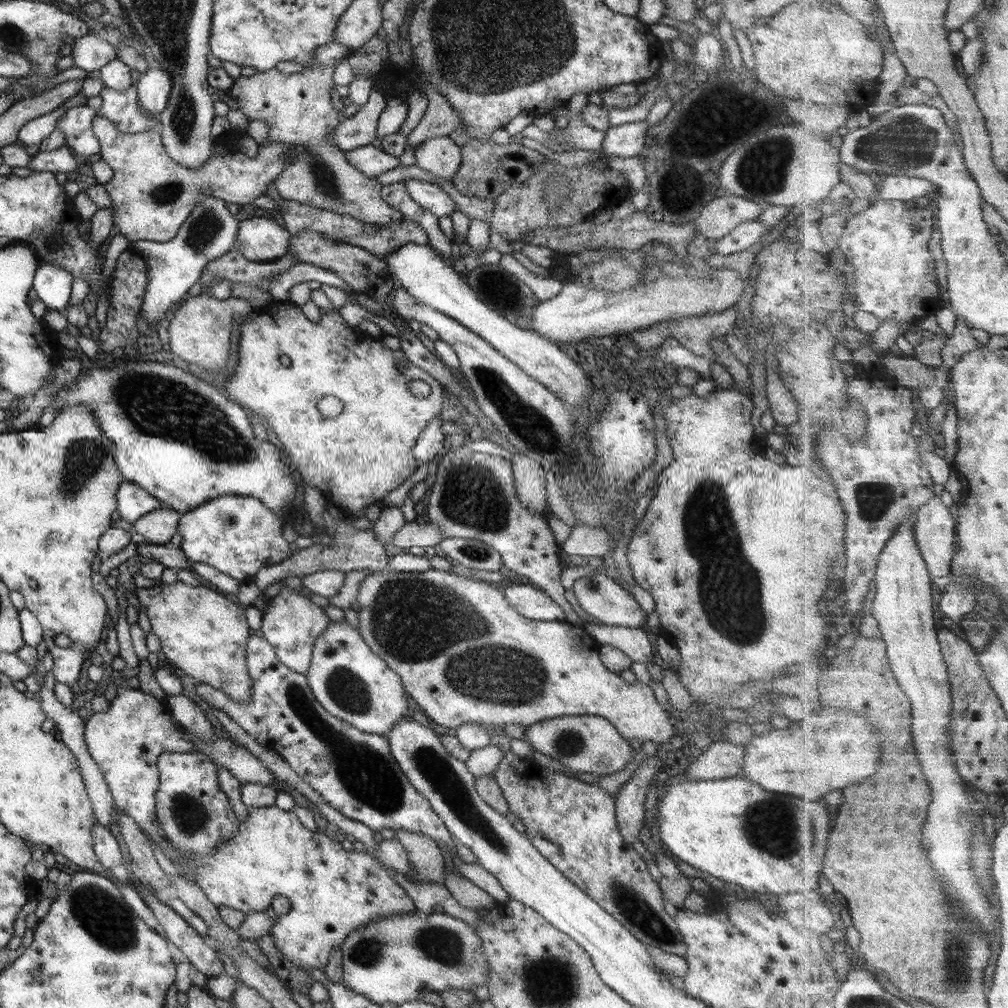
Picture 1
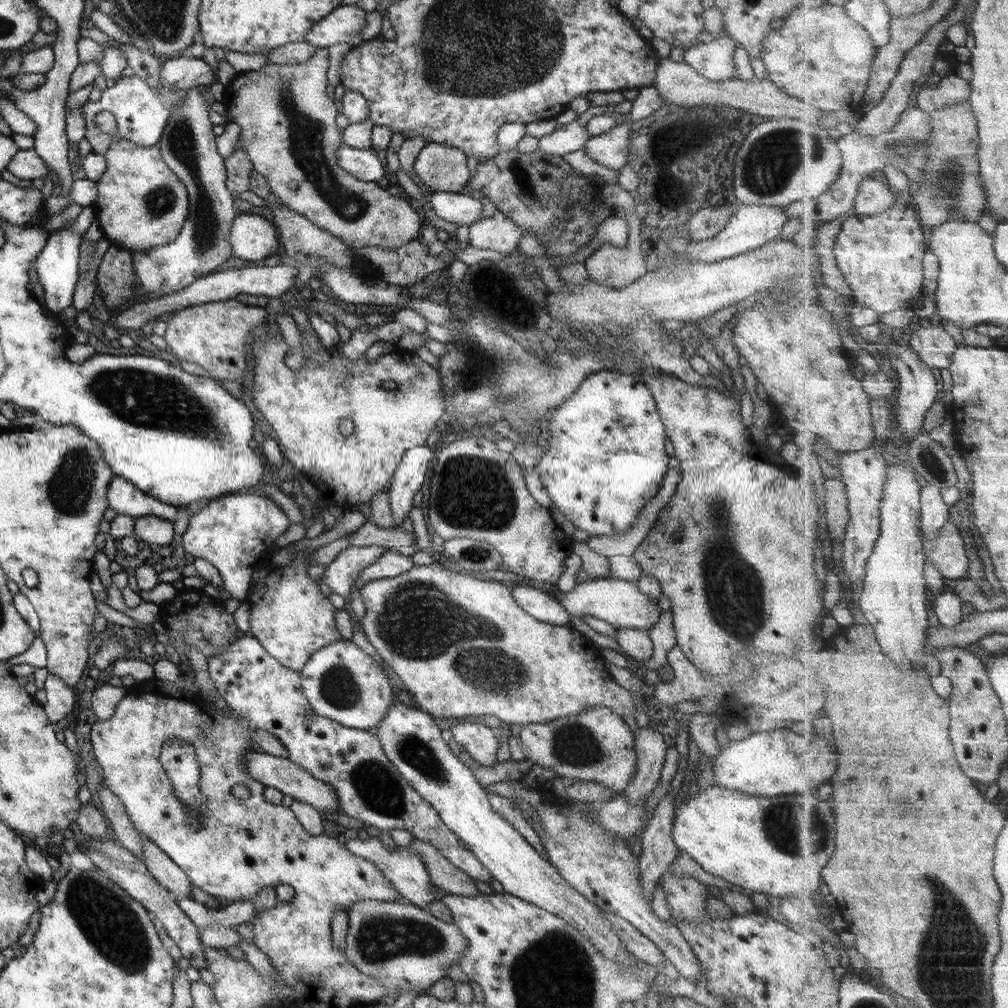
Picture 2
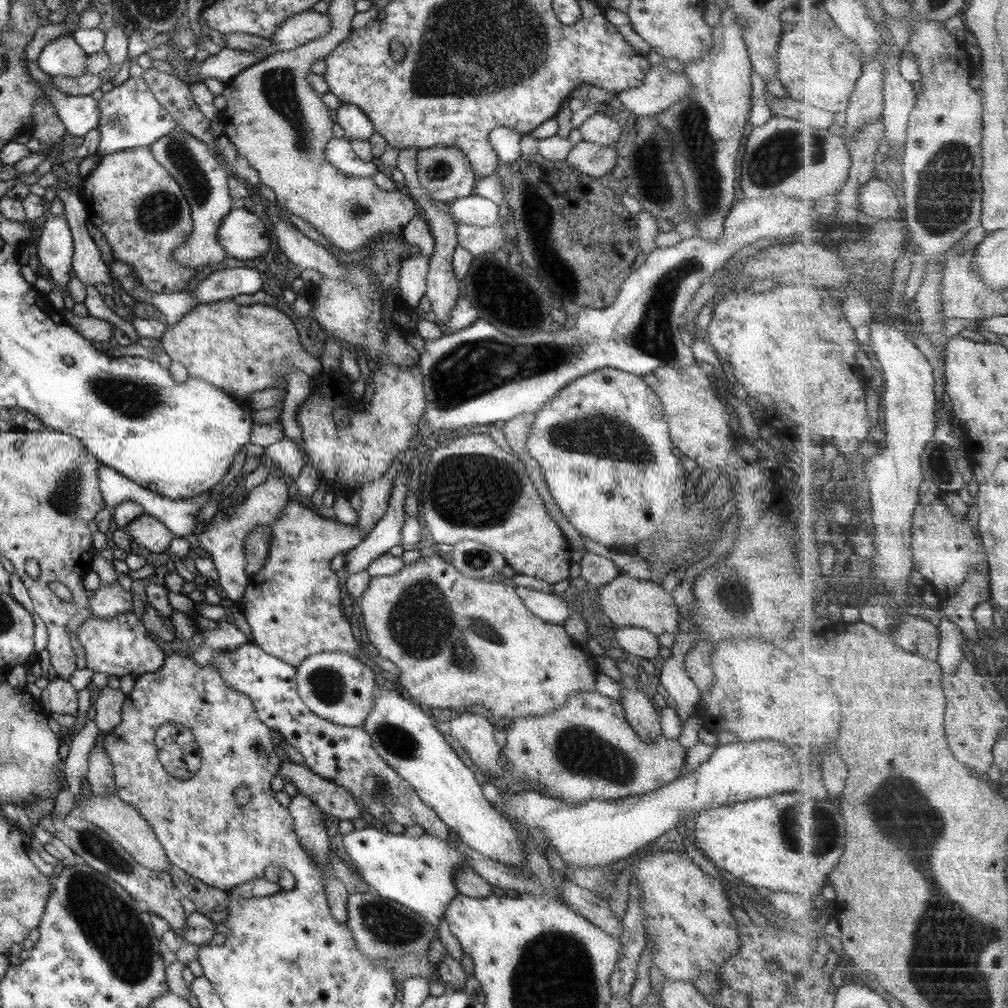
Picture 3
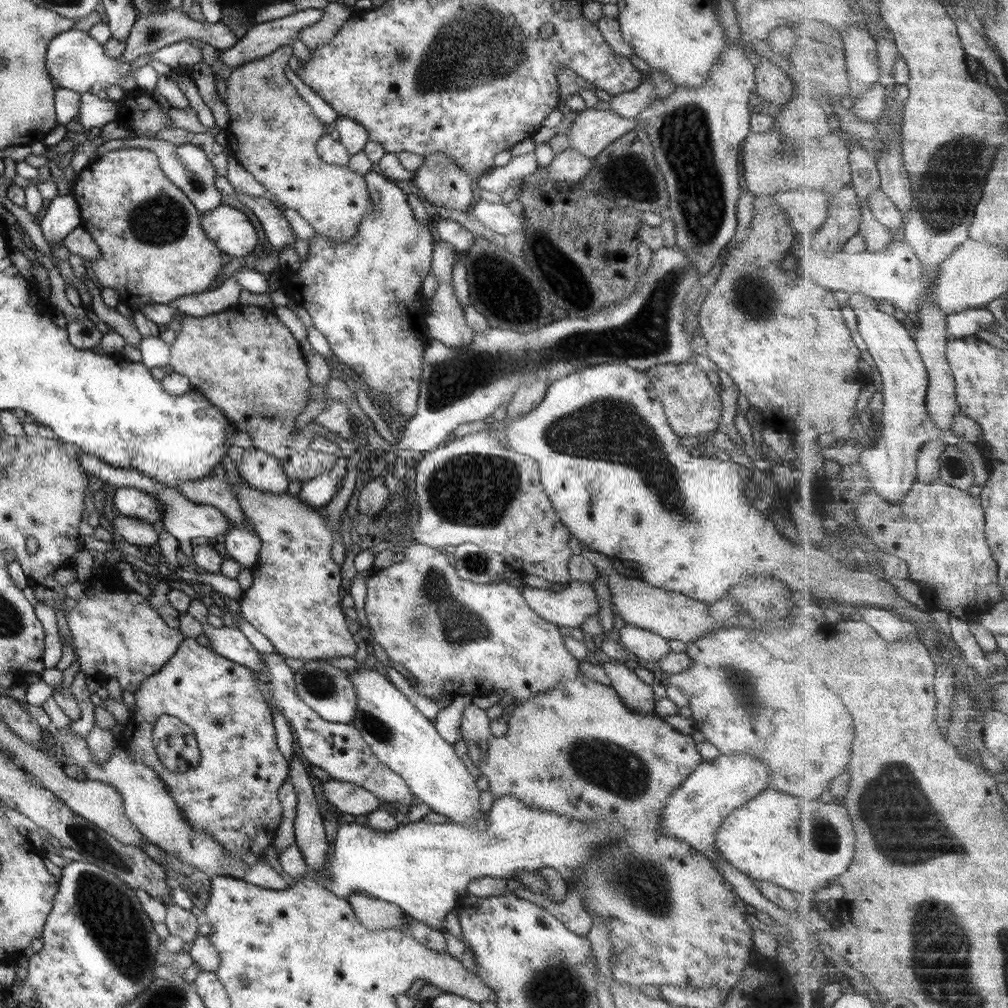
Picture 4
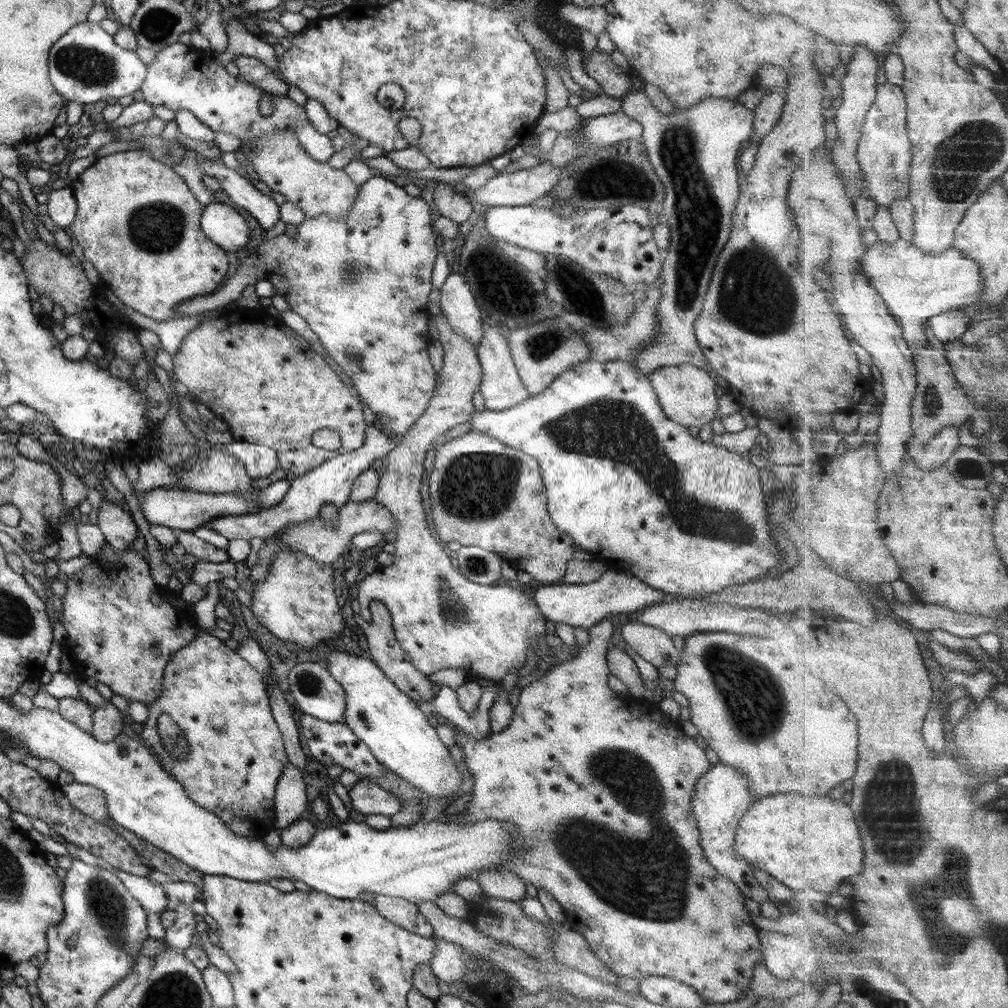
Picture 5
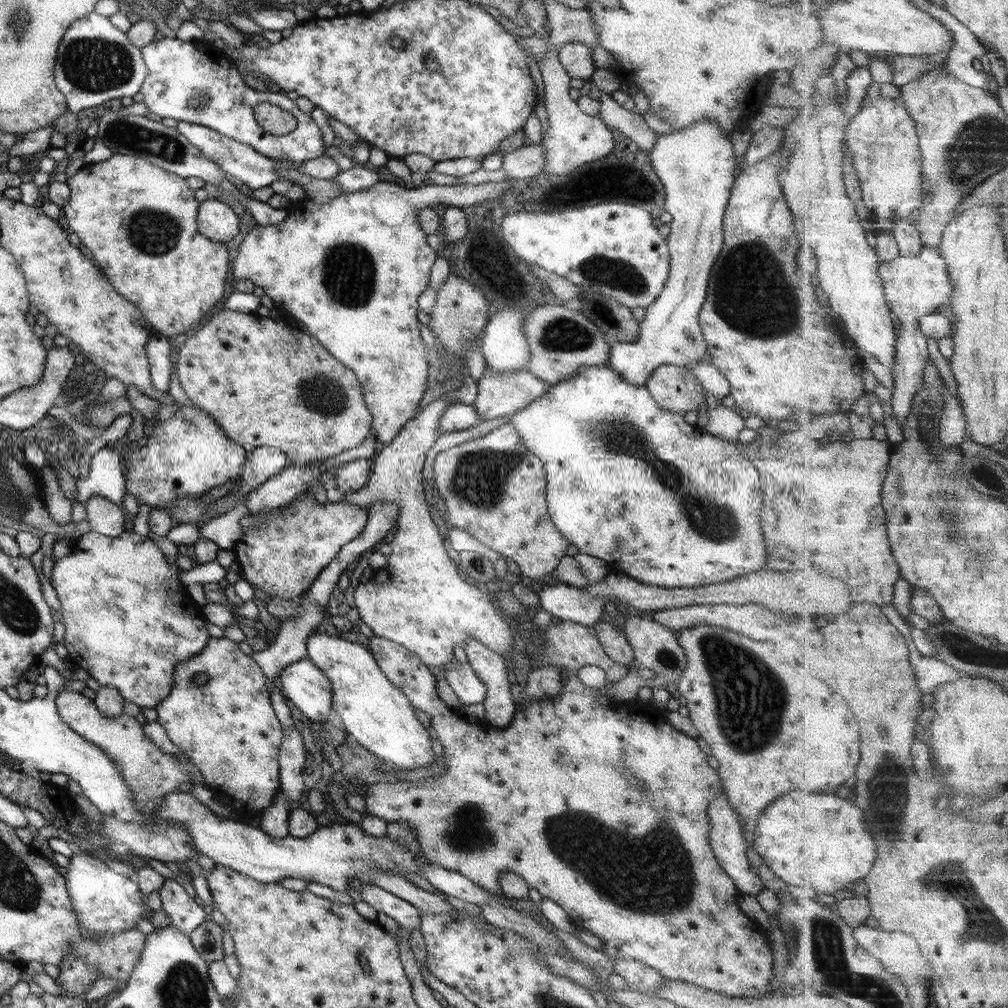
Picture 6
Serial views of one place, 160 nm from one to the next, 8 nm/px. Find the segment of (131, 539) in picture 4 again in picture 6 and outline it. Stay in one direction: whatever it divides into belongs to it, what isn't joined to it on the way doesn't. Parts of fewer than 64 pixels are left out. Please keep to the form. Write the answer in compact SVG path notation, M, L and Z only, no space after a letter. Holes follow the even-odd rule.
M90 496L83 507L91 531L109 538L117 538L125 531L125 515L119 505L100 496Z

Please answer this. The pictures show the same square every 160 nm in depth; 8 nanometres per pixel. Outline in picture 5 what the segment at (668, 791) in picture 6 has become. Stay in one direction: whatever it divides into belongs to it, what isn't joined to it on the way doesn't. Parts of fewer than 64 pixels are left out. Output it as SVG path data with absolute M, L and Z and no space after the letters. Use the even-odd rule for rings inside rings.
M371 601L368 604L370 610L370 620L365 622L358 614L353 613L353 620L365 636L365 642L368 646L371 660L377 665L377 668L403 693L409 697L413 702L426 701L435 696L436 686L427 680L427 675L421 674L409 662L408 656L404 650L400 648L399 643L396 642L392 628L390 626L390 614L386 608L383 608L379 601ZM607 618L603 619L599 623L591 626L587 630L589 635L589 640L587 644L578 648L576 657L572 660L563 661L562 663L556 664L551 667L544 675L537 679L533 679L528 685L524 685L524 687L520 691L520 697L518 698L518 703L513 709L513 716L511 716L511 720L507 725L507 728L504 728L501 732L490 733L487 738L483 740L475 740L467 735L458 735L456 734L456 744L461 752L463 752L463 756L465 759L465 764L467 768L469 768L469 772L473 779L473 790L470 793L473 793L471 801L463 811L459 811L451 816L446 816L441 819L449 823L449 826L459 826L459 828L465 828L465 826L473 826L476 822L485 821L485 820L499 820L505 821L507 824L511 824L513 826L513 834L515 834L515 844L517 844L517 849L513 851L513 855L511 855L511 859L507 859L507 862L501 861L501 867L505 869L509 869L517 878L521 878L525 886L527 884L531 884L536 890L543 888L545 891L551 895L551 897L557 901L562 910L565 912L564 916L566 917L566 925L571 929L576 929L581 936L588 942L589 948L593 955L597 956L597 959L604 965L607 966L607 969L611 971L616 976L627 976L627 978L647 978L648 976L667 976L672 979L677 979L679 982L690 986L695 989L695 992L700 996L701 999L704 1000L706 1004L713 1003L728 1003L737 1001L739 996L745 992L748 987L748 982L751 980L751 975L753 968L757 966L757 962L762 961L761 952L760 952L760 942L758 941L758 929L753 926L753 923L750 919L750 914L745 906L745 897L739 893L739 890L729 881L723 878L723 876L719 876L717 871L705 861L704 855L702 854L700 845L699 845L699 832L697 831L697 822L693 821L693 817L691 817L690 812L688 812L688 808L690 807L690 798L692 795L692 788L694 787L695 781L699 776L701 776L704 772L707 772L707 769L710 767L710 763L707 761L705 757L705 753L703 749L699 748L695 743L694 739L690 736L687 736L680 730L677 725L677 722L671 721L667 716L662 713L652 712L650 711L648 705L646 703L638 702L637 700L632 699L629 696L619 696L616 695L609 687L607 687L606 678L610 675L606 665L606 652L608 651L608 647L610 644L610 636L613 633L611 619ZM359 779L347 791L351 808L362 815L391 817L398 811L400 802L375 782Z

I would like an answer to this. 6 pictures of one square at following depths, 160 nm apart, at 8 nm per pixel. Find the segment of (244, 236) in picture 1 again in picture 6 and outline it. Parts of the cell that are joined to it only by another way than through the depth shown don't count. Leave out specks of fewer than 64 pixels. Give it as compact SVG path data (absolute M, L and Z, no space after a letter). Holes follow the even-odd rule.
M215 199L199 203L196 214L196 228L207 240L223 245L235 238L239 218L227 204Z

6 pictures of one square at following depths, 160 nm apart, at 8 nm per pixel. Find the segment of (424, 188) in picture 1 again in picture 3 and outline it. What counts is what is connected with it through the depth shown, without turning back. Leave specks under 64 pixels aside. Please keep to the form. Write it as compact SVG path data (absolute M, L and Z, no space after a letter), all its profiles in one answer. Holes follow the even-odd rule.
M475 194L467 195L446 203L450 217L456 224L484 227L499 223L498 206Z

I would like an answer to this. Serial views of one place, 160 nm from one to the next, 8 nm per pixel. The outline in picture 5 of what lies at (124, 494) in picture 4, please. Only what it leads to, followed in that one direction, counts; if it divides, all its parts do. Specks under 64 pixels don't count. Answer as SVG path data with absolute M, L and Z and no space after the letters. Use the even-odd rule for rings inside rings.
M277 480L264 490L257 490L252 496L243 498L238 494L203 494L201 492L182 491L177 489L155 488L137 497L139 510L145 520L151 524L172 528L175 532L192 531L210 518L225 515L241 515L265 507L272 507L281 502L289 488L289 480Z

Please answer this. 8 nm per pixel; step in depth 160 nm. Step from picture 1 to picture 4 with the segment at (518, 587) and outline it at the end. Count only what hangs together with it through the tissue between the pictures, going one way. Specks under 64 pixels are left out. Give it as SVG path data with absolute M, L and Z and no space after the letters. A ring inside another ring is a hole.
M570 581L568 587L559 591L524 586L520 593L535 615L557 628L577 628L598 609L589 583Z

